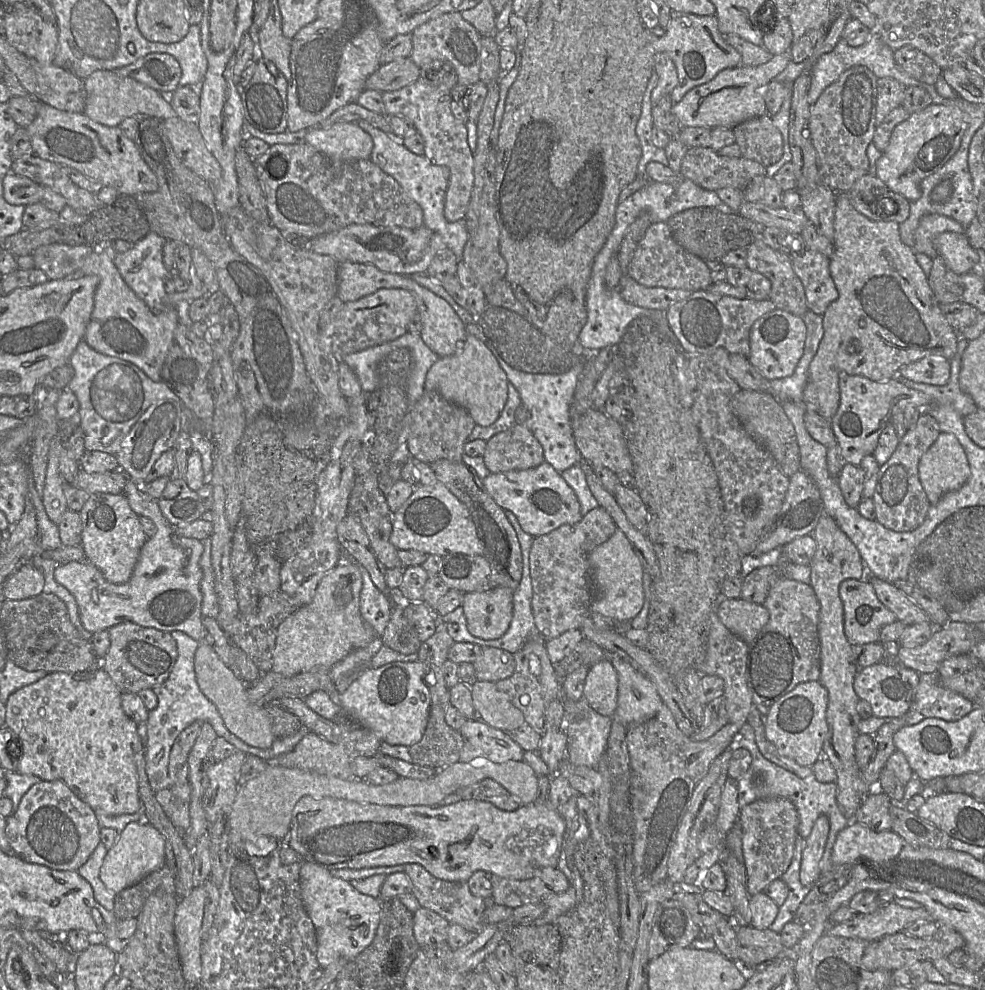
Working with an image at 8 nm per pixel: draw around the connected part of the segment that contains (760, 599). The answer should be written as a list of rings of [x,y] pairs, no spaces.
[[[774,566],[754,569],[742,580],[741,598],[756,604],[763,604],[772,585],[783,576]]]

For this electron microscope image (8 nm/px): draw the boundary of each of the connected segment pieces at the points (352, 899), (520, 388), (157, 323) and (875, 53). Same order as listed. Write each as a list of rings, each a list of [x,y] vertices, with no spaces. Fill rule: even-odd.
[[[301,862],[301,869],[300,869],[300,887],[301,887],[301,895],[302,895],[302,900],[303,900],[303,904],[305,907],[305,910],[308,914],[308,916],[310,917],[310,919],[312,920],[314,927],[315,927],[315,931],[316,931],[316,937],[317,937],[317,959],[318,962],[320,964],[320,966],[324,969],[327,966],[329,966],[330,964],[338,961],[339,959],[345,959],[345,960],[353,960],[355,957],[357,957],[362,951],[364,951],[373,941],[376,932],[377,932],[377,928],[380,922],[380,918],[381,918],[381,901],[379,898],[374,898],[365,894],[362,894],[360,892],[358,892],[352,885],[350,882],[345,881],[343,879],[337,878],[332,876],[332,874],[330,873],[329,870],[316,865],[314,863],[310,863],[310,862]]]
[[[487,339],[487,348],[494,353],[499,366],[505,372],[521,398],[521,405],[529,412],[528,419],[521,425],[526,427],[538,440],[543,448],[544,459],[558,473],[584,462],[574,443],[571,428],[571,404],[577,382],[589,362],[581,362],[562,374],[536,374],[516,370],[509,366],[498,354],[492,343]]]
[[[100,250],[93,251],[72,276],[96,275],[99,284],[94,295],[94,307],[87,325],[84,341],[94,350],[128,361],[139,367],[153,381],[161,380],[161,368],[165,357],[174,344],[174,331],[179,323],[176,305],[182,300],[192,301],[207,297],[220,289],[218,282],[213,289],[197,289],[189,286],[186,291],[167,295],[167,307],[153,314],[147,305],[125,283],[113,261]]]
[[[877,29],[870,30],[871,36],[863,45],[859,47],[852,47],[849,46],[843,38],[841,38],[831,52],[823,54],[817,60],[811,71],[811,84],[807,96],[809,105],[814,104],[818,100],[821,93],[829,85],[835,82],[844,71],[853,66],[865,66],[871,70],[877,78],[893,78],[905,87],[922,87],[922,85],[924,85],[924,83],[921,83],[918,80],[912,78],[901,69],[895,60],[894,51],[883,42]]]

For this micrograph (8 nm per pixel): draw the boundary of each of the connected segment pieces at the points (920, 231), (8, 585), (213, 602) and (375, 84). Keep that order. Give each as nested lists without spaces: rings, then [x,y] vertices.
[[[938,214],[924,215],[915,230],[912,249],[915,253],[924,253],[933,259],[938,255],[934,246],[934,239],[938,234],[943,232],[965,233],[965,228],[948,216]]]
[[[30,561],[23,562],[5,581],[3,595],[8,600],[23,600],[43,592],[44,575]]]
[[[211,538],[203,540],[203,553],[199,560],[202,570],[200,590],[202,593],[201,615],[216,619],[219,612],[219,604],[214,586],[214,572],[211,563]]]
[[[411,57],[380,65],[365,82],[365,89],[387,92],[401,89],[421,78],[419,68]]]

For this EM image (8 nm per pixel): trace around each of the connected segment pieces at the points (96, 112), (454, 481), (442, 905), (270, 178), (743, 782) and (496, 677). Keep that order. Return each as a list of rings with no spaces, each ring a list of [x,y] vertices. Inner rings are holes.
[[[96,70],[84,79],[86,102],[84,114],[93,121],[108,127],[118,127],[129,117],[155,117],[160,120],[177,117],[170,103],[160,92],[132,78],[122,77],[113,71]]]
[[[440,459],[430,464],[437,479],[442,482],[468,509],[475,524],[477,535],[484,545],[483,556],[498,573],[498,587],[510,588],[513,592],[522,578],[523,559],[520,542],[515,529],[500,507],[486,490],[483,479],[461,462]]]
[[[417,863],[405,864],[404,873],[412,884],[412,895],[421,907],[436,912],[450,924],[460,925],[475,934],[483,930],[486,924],[483,921],[483,913],[489,906],[489,901],[475,896],[467,882],[438,879]]]
[[[305,142],[303,144],[274,144],[270,146],[264,154],[253,159],[253,165],[266,198],[270,223],[277,227],[281,232],[293,232],[302,236],[305,240],[311,240],[312,238],[333,232],[351,224],[372,224],[382,227],[404,227],[408,229],[416,229],[424,226],[423,211],[419,204],[403,190],[393,177],[386,174],[371,159],[360,159],[339,164],[334,163],[324,153]]]
[[[745,723],[739,732],[735,735],[731,750],[736,748],[747,749],[751,755],[751,764],[747,772],[737,780],[738,802],[740,808],[760,799],[782,797],[788,799],[796,808],[799,816],[798,834],[803,838],[808,838],[812,832],[812,828],[816,820],[826,815],[830,822],[830,830],[828,839],[825,845],[824,853],[820,862],[822,872],[832,869],[832,850],[835,844],[837,835],[841,830],[846,828],[850,822],[855,822],[855,819],[846,818],[839,809],[836,793],[836,783],[822,783],[816,780],[814,775],[806,778],[800,778],[792,772],[774,764],[766,759],[760,752],[756,741],[753,728]]]
[[[482,647],[481,655],[473,662],[473,667],[479,681],[496,683],[514,673],[514,655],[499,648]]]

